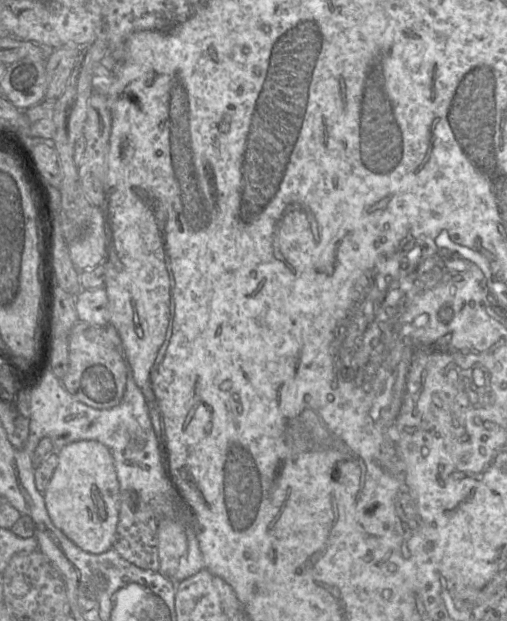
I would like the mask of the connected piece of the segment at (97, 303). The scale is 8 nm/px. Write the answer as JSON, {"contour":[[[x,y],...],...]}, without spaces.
{"contour":[[[105,287],[83,289],[75,296],[79,321],[97,326],[110,324],[109,301]]]}

